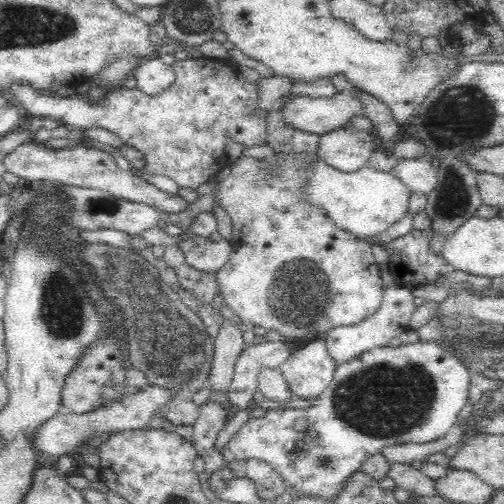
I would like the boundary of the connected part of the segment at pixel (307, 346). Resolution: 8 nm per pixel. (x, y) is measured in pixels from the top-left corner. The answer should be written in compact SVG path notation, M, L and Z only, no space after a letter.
M322 337L306 339L288 358L279 366L282 375L288 383L288 389L294 398L315 399L332 382L336 361L328 355L326 343Z

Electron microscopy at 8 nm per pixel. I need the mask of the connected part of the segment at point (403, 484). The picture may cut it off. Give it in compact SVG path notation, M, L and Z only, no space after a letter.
M392 463L388 470L389 478L393 479L396 487L400 487L408 493L414 493L415 497L436 497L435 481L423 474L420 469L411 464Z

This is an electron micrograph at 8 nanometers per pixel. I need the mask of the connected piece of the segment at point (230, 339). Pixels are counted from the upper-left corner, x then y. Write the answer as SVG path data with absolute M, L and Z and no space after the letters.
M225 320L215 338L213 365L207 388L214 392L229 392L237 356L245 347L242 331Z

